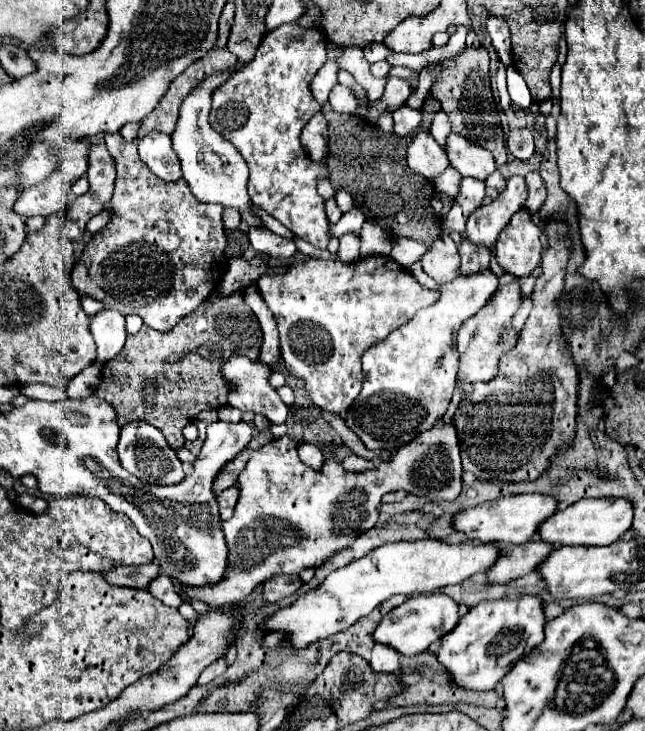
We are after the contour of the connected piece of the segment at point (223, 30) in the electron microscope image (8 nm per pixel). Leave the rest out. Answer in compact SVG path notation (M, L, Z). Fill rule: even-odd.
M227 1L221 19L219 19L219 37L217 37L217 47L225 47L227 45L227 37L229 37L229 29L231 29L231 21L233 21L233 13L235 13L235 5L233 1Z

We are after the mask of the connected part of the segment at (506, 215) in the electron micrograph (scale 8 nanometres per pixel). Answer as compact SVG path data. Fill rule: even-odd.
M511 177L507 181L505 191L491 203L477 209L467 219L467 231L465 235L475 243L483 247L493 247L497 241L497 235L501 229L509 223L509 219L523 209L523 203L527 199L527 183L525 177Z

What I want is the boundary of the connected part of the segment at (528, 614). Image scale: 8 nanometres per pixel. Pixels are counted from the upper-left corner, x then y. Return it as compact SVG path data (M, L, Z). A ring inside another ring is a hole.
M537 595L503 597L497 601L483 601L469 609L457 623L457 627L443 637L443 645L437 657L447 665L455 681L473 691L495 689L507 671L529 651L541 645L545 639L545 613L543 601Z

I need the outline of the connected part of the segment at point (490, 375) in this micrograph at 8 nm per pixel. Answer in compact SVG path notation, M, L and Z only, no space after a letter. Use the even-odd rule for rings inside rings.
M511 281L507 285L501 285L497 293L491 297L491 301L471 319L463 323L463 327L457 333L457 351L459 351L459 373L457 383L463 391L463 399L471 395L475 381L491 381L497 377L499 369L499 357L507 353L507 349L515 347L515 341L519 339L519 331L513 327L513 315L523 305L523 293L521 283Z

